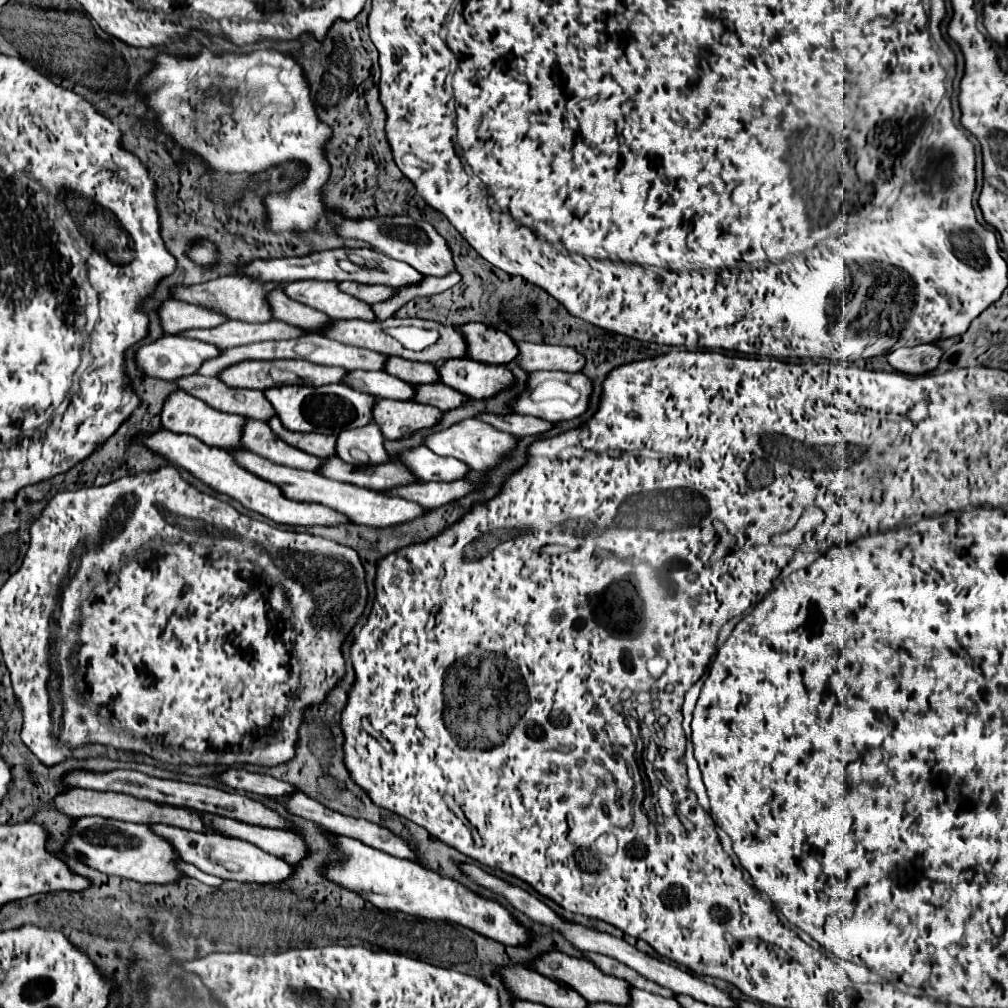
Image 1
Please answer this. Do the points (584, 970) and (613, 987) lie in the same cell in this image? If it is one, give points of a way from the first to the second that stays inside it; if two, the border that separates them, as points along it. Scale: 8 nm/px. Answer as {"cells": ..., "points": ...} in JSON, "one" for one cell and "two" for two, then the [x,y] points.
{"cells":"one","points":[[599,979]]}

